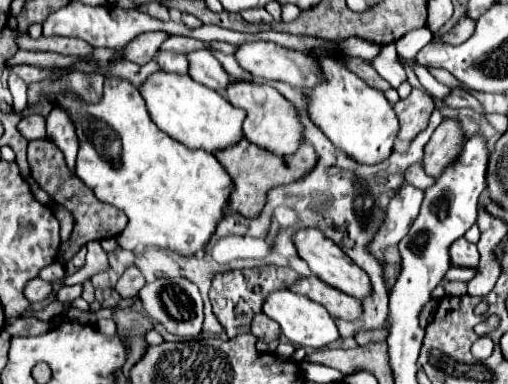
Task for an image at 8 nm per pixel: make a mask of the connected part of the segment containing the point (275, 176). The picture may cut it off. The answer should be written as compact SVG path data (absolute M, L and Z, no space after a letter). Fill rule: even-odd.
M241 139L231 147L213 151L213 155L223 165L223 169L231 175L231 181L233 181L233 191L229 195L227 207L245 217L259 215L259 211L263 209L263 203L265 203L265 195L271 187L293 183L295 179L307 175L307 171L311 171L311 167L315 167L315 151L307 141L303 141L293 155L285 155L285 157L277 157L277 155L269 153L267 149L253 145L247 139Z

